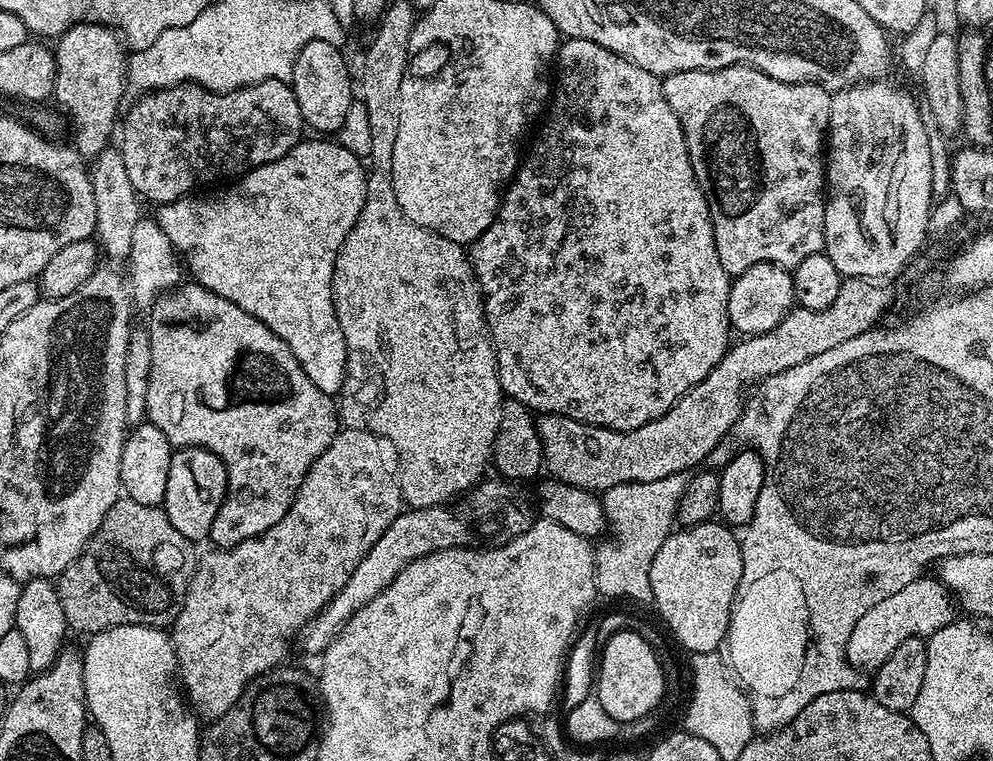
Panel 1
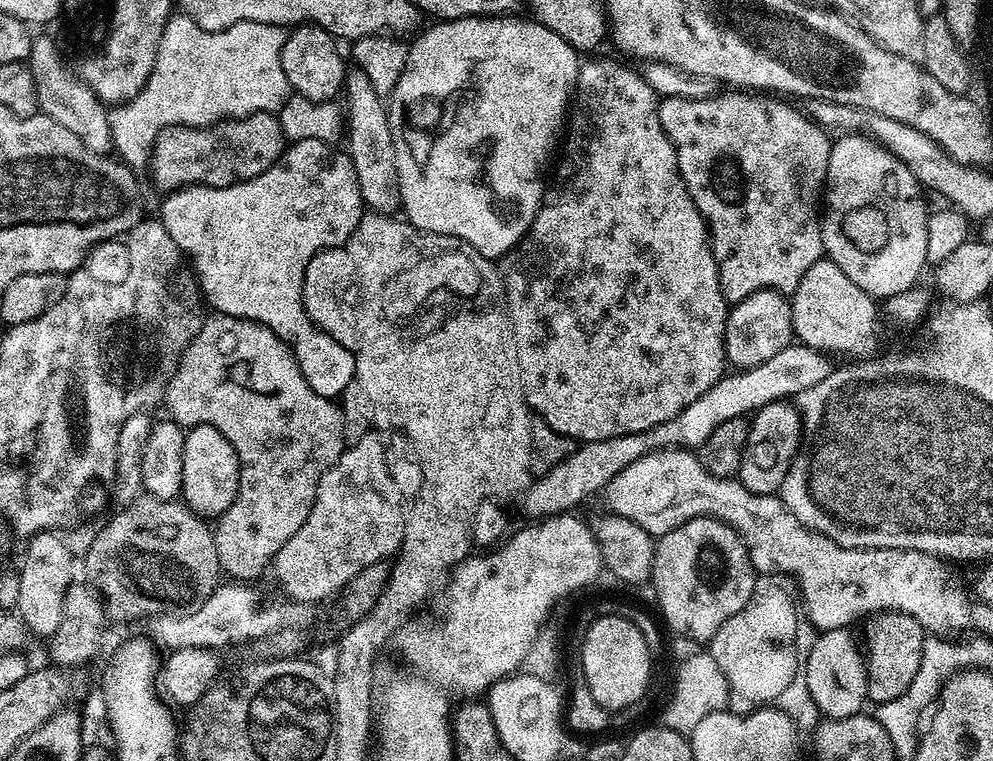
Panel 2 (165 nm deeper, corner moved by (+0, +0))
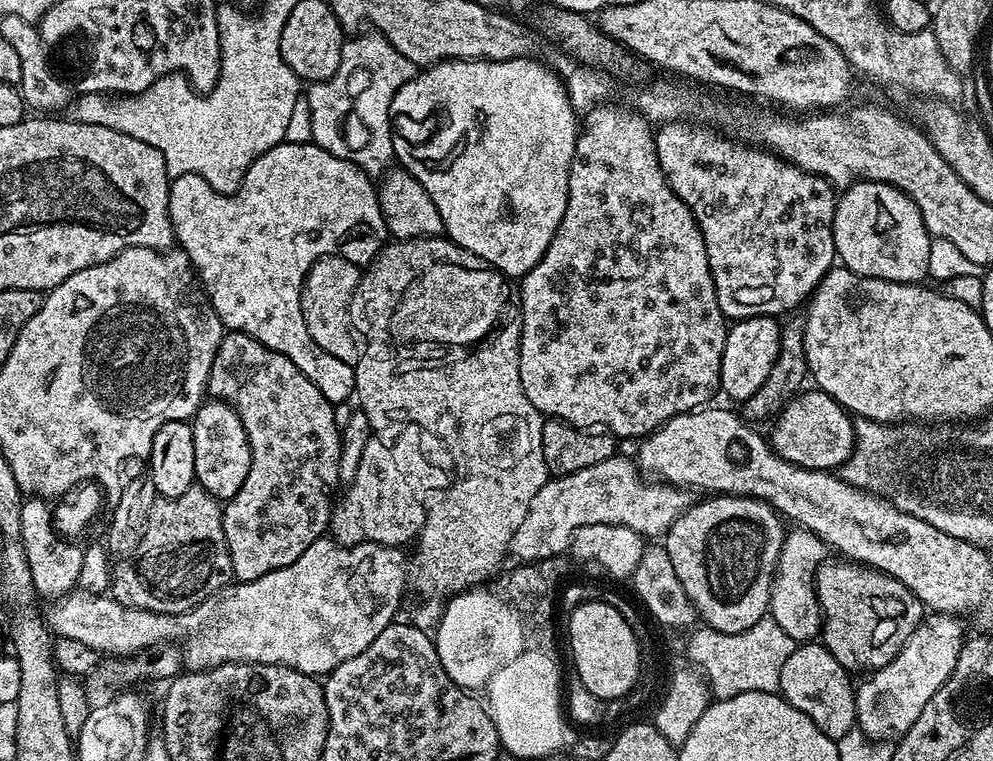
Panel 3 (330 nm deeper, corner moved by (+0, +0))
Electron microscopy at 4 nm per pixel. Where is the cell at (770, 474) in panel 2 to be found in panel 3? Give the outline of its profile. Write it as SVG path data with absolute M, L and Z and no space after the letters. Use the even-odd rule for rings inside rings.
M819 390L801 391L787 404L780 415L775 417L771 425L770 447L777 456L786 462L797 464L803 468L818 468L821 470L839 469L852 457L852 450L856 447L856 426L853 417L838 401L830 398L825 392Z

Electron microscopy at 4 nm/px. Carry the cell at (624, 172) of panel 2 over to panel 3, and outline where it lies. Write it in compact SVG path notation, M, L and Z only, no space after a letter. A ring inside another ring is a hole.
M597 106L587 113L583 121L583 131L576 137L576 149L570 170L570 190L566 202L566 214L538 266L534 266L525 276L519 277L518 295L522 310L522 334L520 335L520 377L526 398L545 417L563 420L575 428L585 430L607 430L617 438L651 436L667 420L684 412L697 411L709 403L712 395L717 395L720 387L720 367L722 350L726 346L729 325L718 306L714 290L714 278L710 274L710 262L706 258L706 242L694 214L674 194L664 177L662 166L656 153L654 128L639 111L628 108L608 108Z

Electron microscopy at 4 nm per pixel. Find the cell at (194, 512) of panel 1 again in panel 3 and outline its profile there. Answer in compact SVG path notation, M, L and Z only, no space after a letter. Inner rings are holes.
M205 399L190 421L194 434L196 484L221 502L234 498L248 481L252 469L252 447L246 438L242 418L222 400Z

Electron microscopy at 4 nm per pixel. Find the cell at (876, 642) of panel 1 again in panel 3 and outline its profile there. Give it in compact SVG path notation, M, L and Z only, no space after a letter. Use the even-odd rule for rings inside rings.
M804 642L792 651L790 658L786 658L782 666L778 692L786 702L790 702L790 706L794 706L794 710L802 710L802 714L806 714L806 718L810 718L814 726L818 726L818 730L822 730L822 734L826 734L831 740L840 740L842 734L846 734L856 724L856 690L853 677L823 643Z

